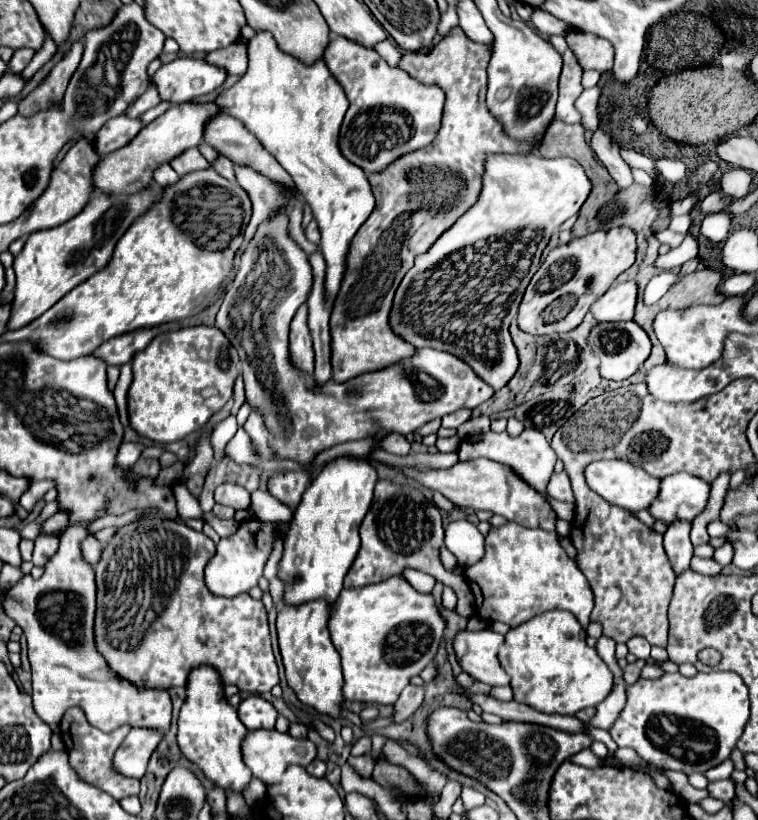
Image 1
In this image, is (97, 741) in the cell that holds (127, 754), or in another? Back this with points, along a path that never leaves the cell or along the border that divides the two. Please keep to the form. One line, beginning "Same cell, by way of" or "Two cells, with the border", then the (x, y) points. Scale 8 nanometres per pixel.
Two cells, with the border (132, 728), (121, 746), (119, 746), (119, 749), (115, 752), (113, 764), (123, 776), (140, 779)

